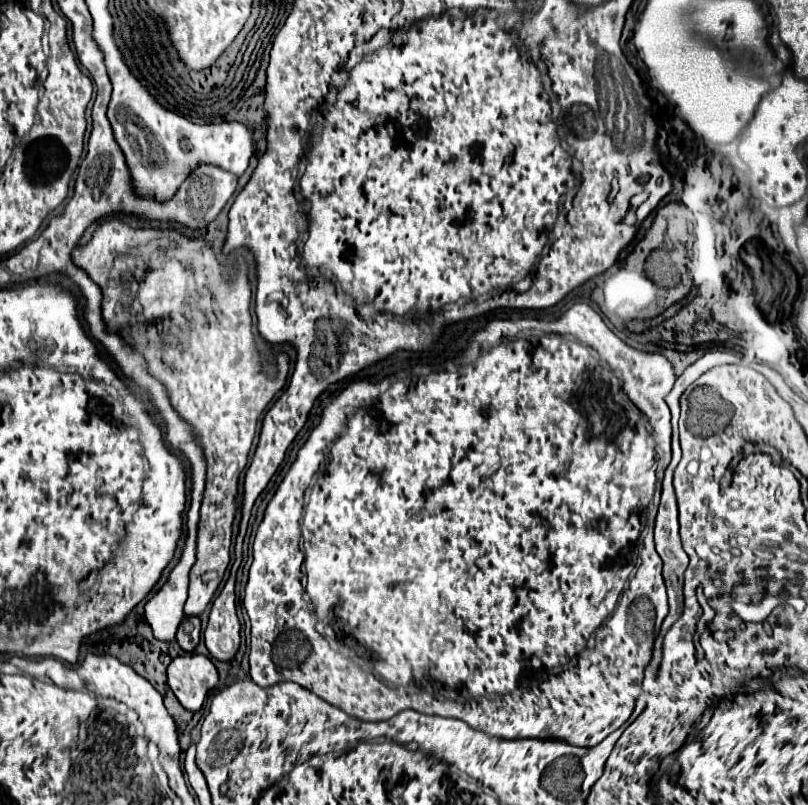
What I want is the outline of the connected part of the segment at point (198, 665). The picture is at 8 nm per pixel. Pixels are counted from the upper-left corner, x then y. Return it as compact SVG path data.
M201 654L177 656L167 668L167 676L173 694L189 712L197 712L209 690L213 690L219 682L217 668L207 656Z

